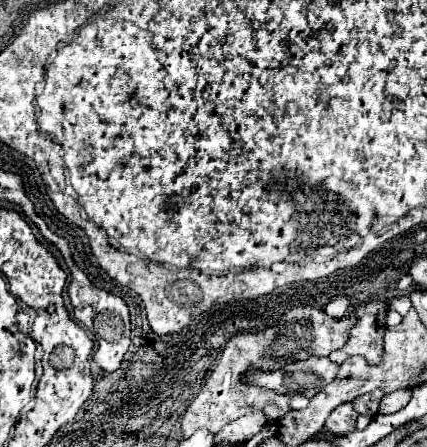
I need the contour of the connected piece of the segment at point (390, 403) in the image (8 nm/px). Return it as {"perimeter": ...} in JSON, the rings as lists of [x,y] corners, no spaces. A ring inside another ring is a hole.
{"perimeter":[[[411,389],[393,391],[393,393],[389,393],[389,395],[383,397],[379,411],[381,411],[381,413],[395,413],[395,411],[403,409],[403,407],[409,403],[409,399],[411,399]]]}

